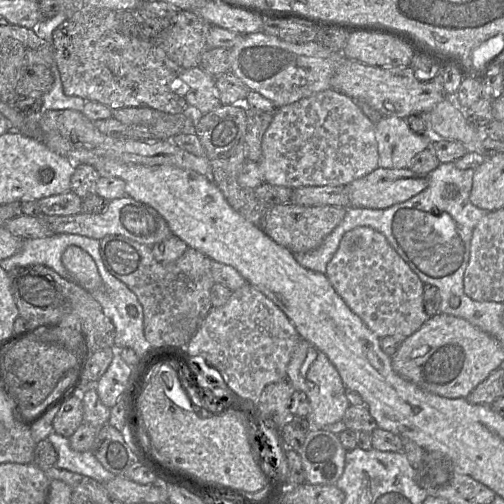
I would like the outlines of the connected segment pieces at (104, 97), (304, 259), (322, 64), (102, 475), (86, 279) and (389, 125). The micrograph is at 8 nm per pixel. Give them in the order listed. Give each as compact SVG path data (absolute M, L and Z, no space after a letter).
M84 6L53 31L51 43L63 91L68 96L99 102L111 110L149 107L168 114L189 111L184 97L171 88L181 68L160 46L120 31L116 11Z
M440 163L430 172L428 186L410 199L394 204L385 209L347 207L341 223L311 251L293 254L295 259L303 267L312 271L324 273L326 267L336 250L344 234L358 226L368 226L382 233L393 249L402 257L408 266L418 275L424 284L430 284L441 291L444 299L452 295L460 297L468 296L464 291L464 273L469 263L470 244L473 230L478 222L489 212L473 205L470 201L470 192L473 184L474 170L457 168L453 163Z
M262 31L243 35L230 48L231 71L250 90L260 93L278 107L331 88L331 78L343 57L342 52L332 51L316 41L291 43Z
M54 430L47 439L57 452L55 466L58 468L90 477L100 483L106 483L116 477L103 467L92 450L85 452L73 450L69 438L57 434Z
M68 246L62 254L62 263L73 281L88 292L102 290L103 280L93 258L77 246Z
M383 116L374 129L382 168L409 168L413 157L431 146L434 139L431 133L416 133L406 119L397 116Z

